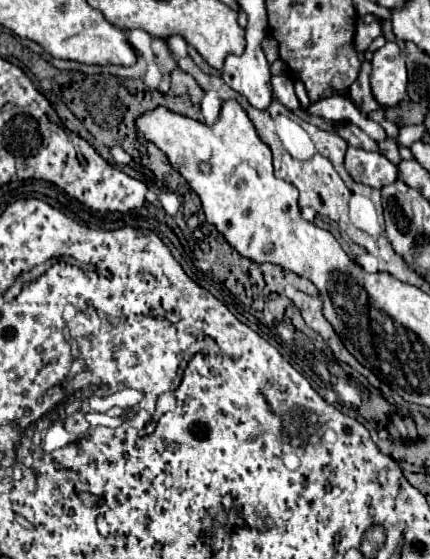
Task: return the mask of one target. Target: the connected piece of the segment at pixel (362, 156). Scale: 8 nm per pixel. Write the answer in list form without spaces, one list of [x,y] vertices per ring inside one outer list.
[[[348,146],[346,150],[346,170],[356,182],[368,184],[372,188],[382,188],[398,178],[396,166],[384,154],[354,146]]]

